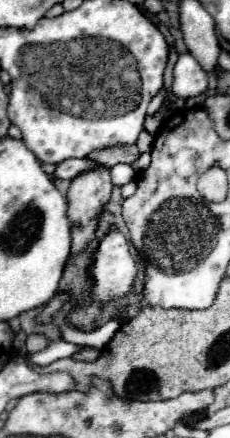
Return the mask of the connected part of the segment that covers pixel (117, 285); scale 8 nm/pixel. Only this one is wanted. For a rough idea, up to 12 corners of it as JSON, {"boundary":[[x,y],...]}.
{"boundary":[[121,231],[101,241],[91,267],[95,297],[131,289],[137,267]]}

